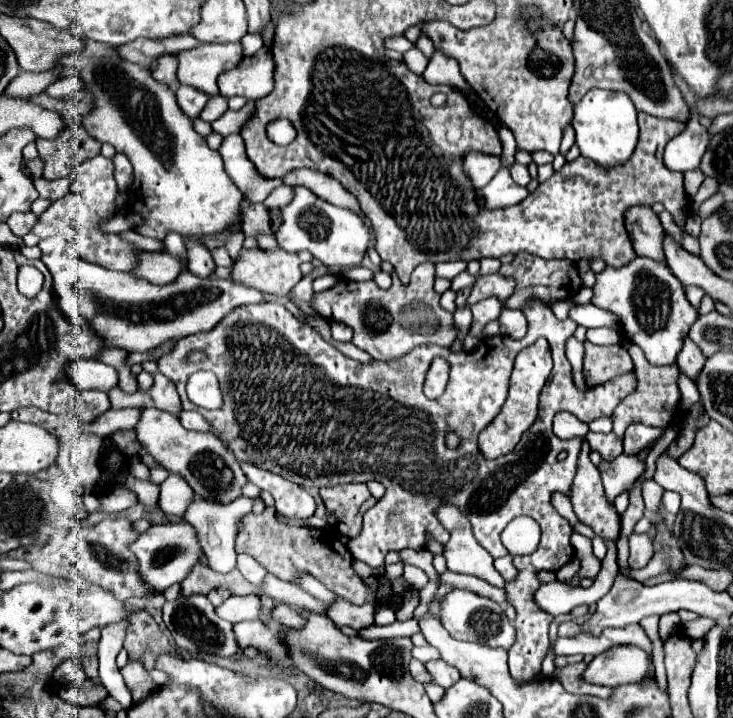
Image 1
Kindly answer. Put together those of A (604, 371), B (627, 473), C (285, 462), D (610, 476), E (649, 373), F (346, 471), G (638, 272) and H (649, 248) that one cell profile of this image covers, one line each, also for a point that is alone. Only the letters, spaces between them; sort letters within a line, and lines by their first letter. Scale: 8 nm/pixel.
A
B D
C F
E
G
H

